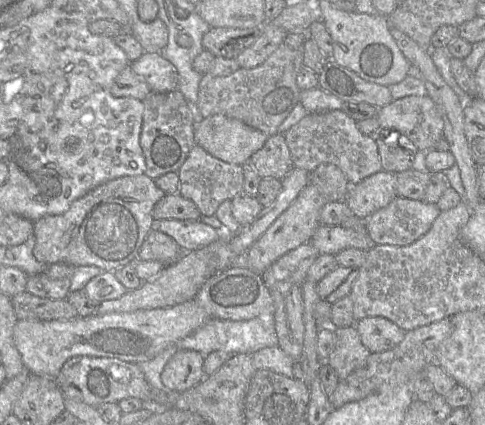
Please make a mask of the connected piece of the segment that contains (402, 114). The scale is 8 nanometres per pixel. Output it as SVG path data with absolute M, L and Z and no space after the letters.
M429 95L393 100L376 115L380 127L406 136L420 151L429 151L444 137L444 121Z

